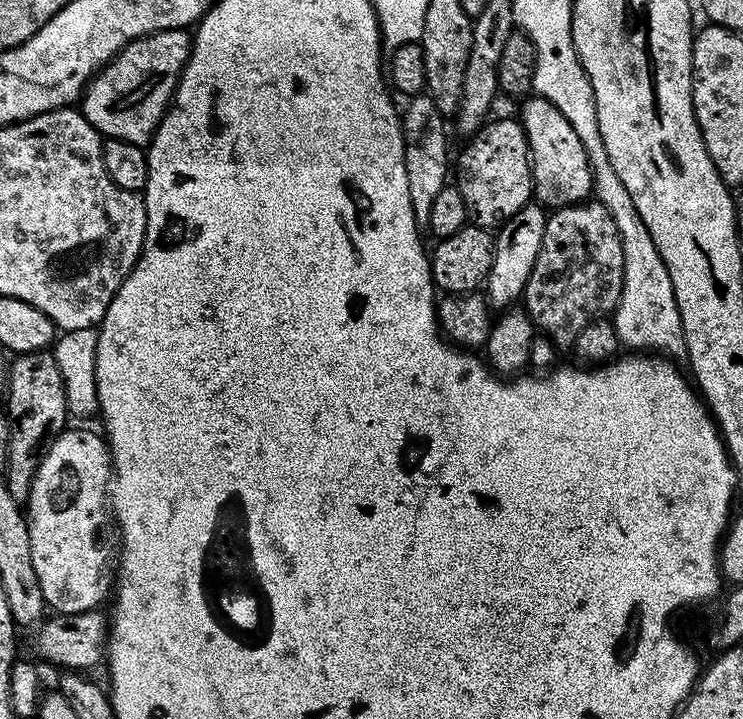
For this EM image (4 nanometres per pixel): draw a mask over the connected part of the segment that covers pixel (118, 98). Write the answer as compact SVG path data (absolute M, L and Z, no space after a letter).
M167 28L165 32L153 32L130 42L88 81L82 97L84 117L99 130L101 137L141 146L151 144L160 119L176 95L176 83L189 51L190 36L183 28Z

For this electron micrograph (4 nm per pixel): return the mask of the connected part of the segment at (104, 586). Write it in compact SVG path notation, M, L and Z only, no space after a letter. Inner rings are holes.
M69 427L67 430L60 432L57 436L53 436L50 443L43 449L42 455L39 457L37 466L36 466L36 473L34 474L34 482L30 486L30 494L28 495L28 503L26 505L26 519L28 522L28 529L30 530L30 562L34 562L34 574L38 574L38 586L42 586L42 598L44 599L45 605L53 613L64 613L66 615L74 615L78 614L79 612L90 611L92 609L99 609L101 607L102 602L104 600L104 595L109 595L110 592L110 572L108 576L108 572L104 569L104 552L100 549L100 544L96 541L96 531L99 530L100 527L104 524L104 512L106 516L106 509L109 507L110 504L110 485L112 483L113 478L113 471L112 471L112 453L108 450L108 445L106 443L105 437L101 435L99 431L96 432L83 432L80 428L72 428Z

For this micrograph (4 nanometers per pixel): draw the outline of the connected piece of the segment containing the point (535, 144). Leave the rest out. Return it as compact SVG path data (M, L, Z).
M532 94L521 104L524 105L520 108L518 119L528 139L528 155L532 157L535 203L545 209L555 210L587 201L594 192L592 163L574 126L570 126L570 122L566 122L564 115L546 98Z

